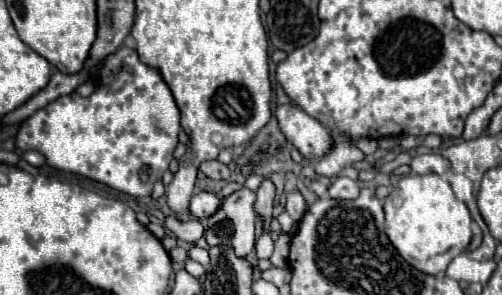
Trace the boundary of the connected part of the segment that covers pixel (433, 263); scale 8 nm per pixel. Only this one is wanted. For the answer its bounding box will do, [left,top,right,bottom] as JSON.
[384,173,472,273]

